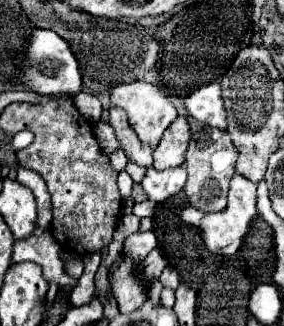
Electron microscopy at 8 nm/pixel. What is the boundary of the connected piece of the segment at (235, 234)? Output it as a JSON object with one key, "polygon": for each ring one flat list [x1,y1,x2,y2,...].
{"polygon":[[236,174,230,180,228,206,224,210,220,210,220,212,204,214,204,218,200,222,200,236,202,236,202,240,204,240,204,244,206,244,206,248,210,252,220,254,220,256,232,256,240,248,242,238,246,236,248,226,256,216,258,216,258,210,256,210,256,184,250,182,248,178]]}

